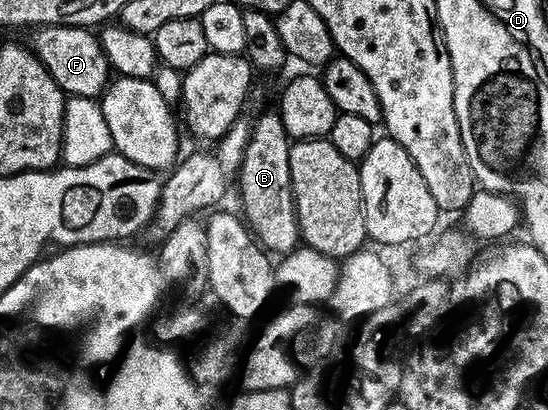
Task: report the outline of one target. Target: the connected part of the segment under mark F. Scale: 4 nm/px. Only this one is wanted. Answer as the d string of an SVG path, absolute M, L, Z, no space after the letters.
M45 24L37 27L30 41L30 47L46 66L50 78L58 82L58 86L68 96L103 96L104 89L110 83L110 67L100 37L91 28L78 26L50 26Z

